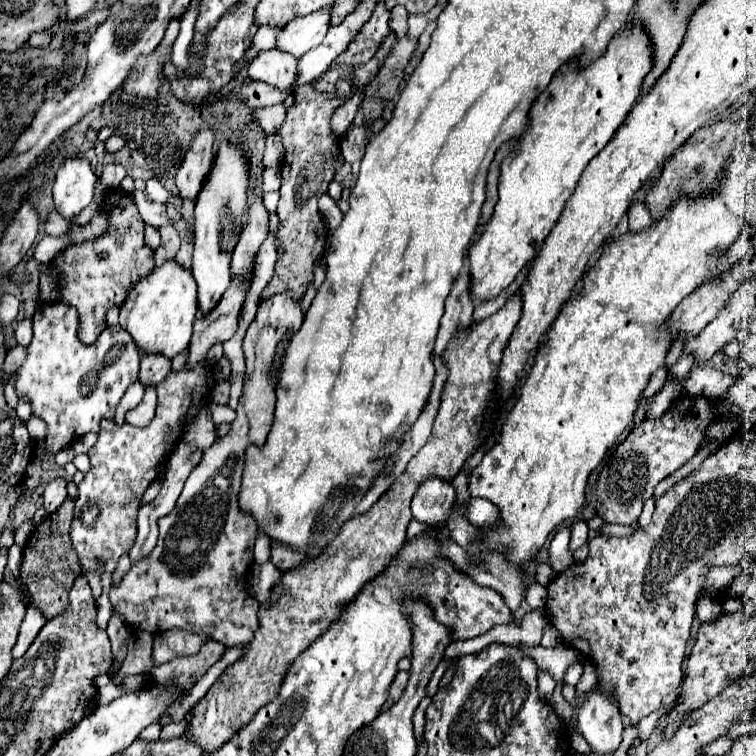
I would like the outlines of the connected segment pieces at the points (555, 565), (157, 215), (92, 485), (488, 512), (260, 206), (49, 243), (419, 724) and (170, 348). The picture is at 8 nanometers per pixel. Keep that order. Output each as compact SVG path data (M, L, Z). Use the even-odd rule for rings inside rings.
M564 524L564 526L556 532L556 536L552 538L552 542L550 542L550 566L552 566L554 572L566 570L566 568L574 562L570 550L568 550L570 534L572 534L570 524Z
M134 192L134 202L138 206L138 212L142 216L142 220L154 228L160 228L160 226L166 226L168 224L168 214L166 214L166 204L158 204L158 202L152 202L146 198L144 192Z
M208 360L196 364L192 370L180 370L180 372L170 372L166 380L162 380L156 386L158 392L158 404L156 404L156 416L146 428L136 428L132 424L116 426L114 420L102 420L100 432L98 432L98 442L96 446L88 452L90 458L90 472L84 476L84 480L78 484L78 500L76 500L76 516L72 522L72 546L78 552L80 564L84 570L94 570L98 574L102 572L114 572L116 562L122 554L130 552L130 544L134 544L134 536L138 532L134 520L138 516L138 506L140 498L150 486L150 482L162 472L172 448L174 440L180 438L180 434L190 426L192 418L196 412L204 406L210 404L210 394L214 390L214 368ZM96 560L104 560L104 566L96 566Z
M476 498L466 504L466 510L464 510L464 518L474 524L476 528L482 528L482 526L494 526L496 520L498 520L498 508L484 500L484 498Z
M258 196L254 200L254 204L250 204L250 208L248 208L248 222L242 228L240 240L232 252L230 270L236 278L248 276L248 272L254 266L258 248L266 240L266 236L268 236L268 210L266 210L262 198Z
M68 234L58 236L58 238L44 236L44 238L40 238L40 242L34 248L34 260L38 260L40 264L48 264L54 254L58 254L58 252L62 252L66 248L66 244L70 244Z
M424 698L422 702L420 702L420 706L416 708L416 712L414 712L414 720L412 720L412 724L414 724L414 736L416 736L416 742L420 744L420 738L422 738L422 734L424 734L424 712L426 712L426 708L428 708L428 704L432 702L432 698Z
M168 260L160 268L154 268L150 276L138 280L138 286L130 290L130 296L124 300L124 316L120 322L124 330L130 332L134 344L140 346L140 352L174 358L188 348L196 312L198 300L192 272L178 266L174 260Z

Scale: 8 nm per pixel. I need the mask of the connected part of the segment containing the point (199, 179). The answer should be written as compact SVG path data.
M204 128L196 134L190 152L186 154L178 174L176 174L176 188L182 200L196 200L210 168L214 164L214 134L212 130Z

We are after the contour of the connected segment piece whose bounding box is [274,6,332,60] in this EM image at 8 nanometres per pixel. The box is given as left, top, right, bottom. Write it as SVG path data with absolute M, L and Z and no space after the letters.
M326 6L310 16L302 16L292 20L286 30L282 30L276 38L274 48L282 52L290 52L296 60L306 54L308 50L316 48L326 32L328 32L328 22L330 22L330 10L332 6Z

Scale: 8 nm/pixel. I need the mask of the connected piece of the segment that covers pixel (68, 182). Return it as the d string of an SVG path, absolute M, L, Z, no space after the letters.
M66 158L56 172L52 186L56 210L66 218L76 216L92 202L96 180L98 178L86 158Z

